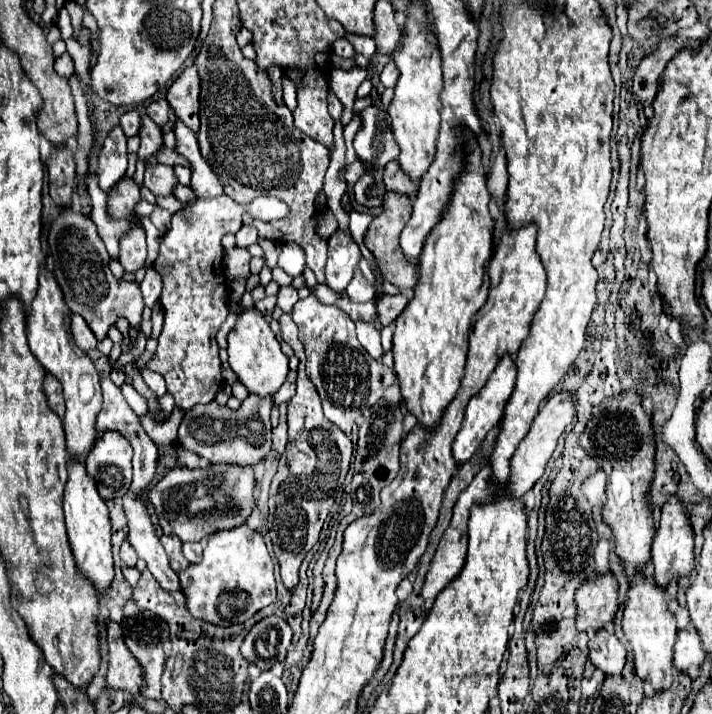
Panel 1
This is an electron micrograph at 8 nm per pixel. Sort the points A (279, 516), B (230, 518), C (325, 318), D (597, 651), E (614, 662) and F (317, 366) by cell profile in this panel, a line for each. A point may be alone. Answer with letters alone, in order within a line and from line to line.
A
B
C F
D E

